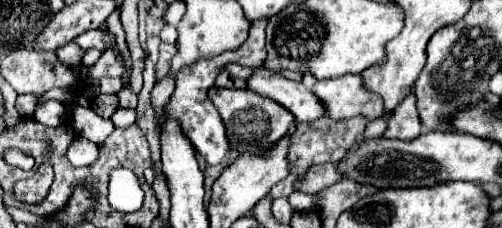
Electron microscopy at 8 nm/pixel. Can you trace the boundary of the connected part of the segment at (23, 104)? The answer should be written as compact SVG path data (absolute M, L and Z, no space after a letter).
M20 95L16 100L16 107L22 116L33 116L36 102L37 98L33 95Z

